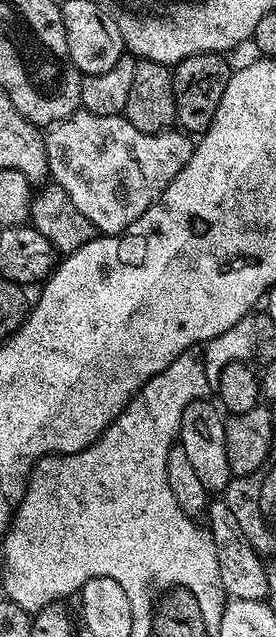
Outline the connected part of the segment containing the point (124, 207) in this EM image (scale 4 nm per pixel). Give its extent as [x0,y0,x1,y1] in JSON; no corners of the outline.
[44,111,194,235]

